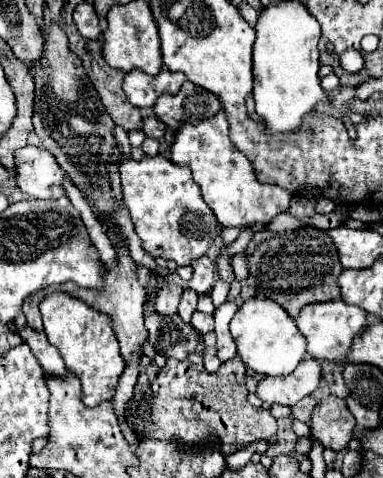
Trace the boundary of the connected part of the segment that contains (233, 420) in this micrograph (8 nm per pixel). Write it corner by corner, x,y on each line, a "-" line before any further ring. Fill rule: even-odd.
199,333
199,346
185,361
167,359
159,375
151,383
151,401
147,409
139,409
135,401
129,401
127,423
139,437
157,437
169,441
181,441
183,445
197,445
205,437
217,437
221,441
221,453
231,455
259,439
271,439
277,433
275,417
263,409
253,407
247,401
245,387
245,363
241,357
225,361
217,373
205,373
202,351
205,345

